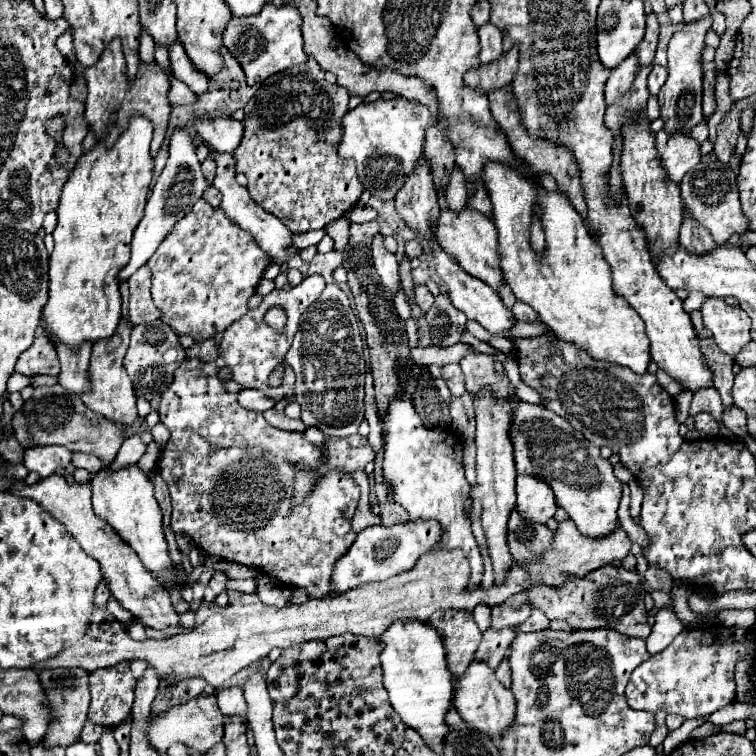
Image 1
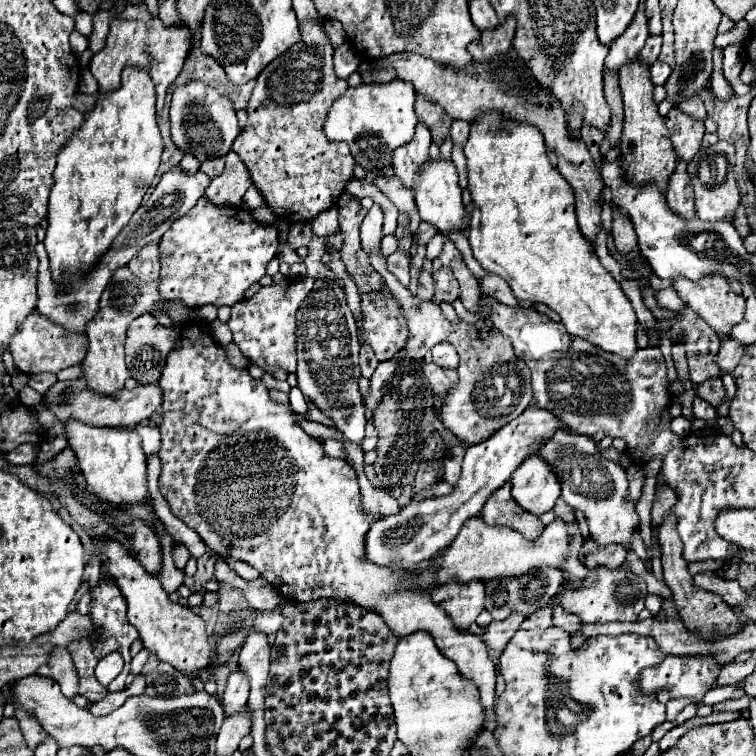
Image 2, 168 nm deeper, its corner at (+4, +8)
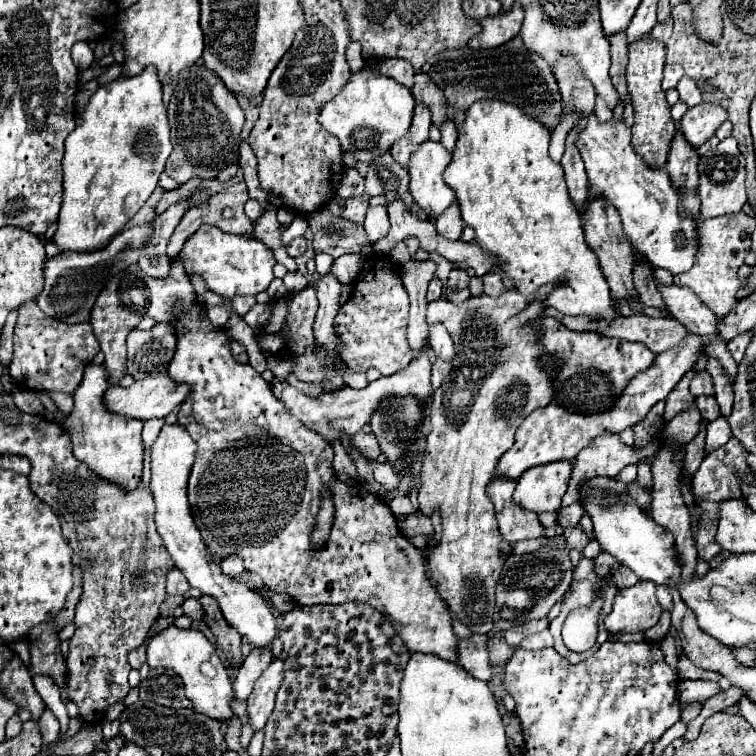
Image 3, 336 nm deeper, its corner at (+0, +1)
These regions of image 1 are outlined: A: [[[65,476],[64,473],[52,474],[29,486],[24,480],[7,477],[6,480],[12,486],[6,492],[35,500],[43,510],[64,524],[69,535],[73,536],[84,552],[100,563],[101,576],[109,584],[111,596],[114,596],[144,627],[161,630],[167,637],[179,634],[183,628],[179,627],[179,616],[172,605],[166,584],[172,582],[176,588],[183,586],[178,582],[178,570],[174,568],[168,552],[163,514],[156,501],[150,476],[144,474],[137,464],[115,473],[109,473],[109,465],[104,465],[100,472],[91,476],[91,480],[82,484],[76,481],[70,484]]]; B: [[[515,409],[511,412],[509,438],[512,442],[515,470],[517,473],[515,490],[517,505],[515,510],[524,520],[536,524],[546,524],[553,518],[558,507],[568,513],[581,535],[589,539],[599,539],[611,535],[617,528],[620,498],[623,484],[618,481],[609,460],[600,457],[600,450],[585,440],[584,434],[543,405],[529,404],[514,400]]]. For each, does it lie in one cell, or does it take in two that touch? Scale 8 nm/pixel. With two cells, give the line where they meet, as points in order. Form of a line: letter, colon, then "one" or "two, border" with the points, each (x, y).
A: two, border (91, 480), (91, 504), (93, 511), (112, 528), (135, 553), (147, 571), (165, 588)
B: two, border (517, 475), (527, 474), (541, 479), (551, 489), (554, 499), (559, 506)

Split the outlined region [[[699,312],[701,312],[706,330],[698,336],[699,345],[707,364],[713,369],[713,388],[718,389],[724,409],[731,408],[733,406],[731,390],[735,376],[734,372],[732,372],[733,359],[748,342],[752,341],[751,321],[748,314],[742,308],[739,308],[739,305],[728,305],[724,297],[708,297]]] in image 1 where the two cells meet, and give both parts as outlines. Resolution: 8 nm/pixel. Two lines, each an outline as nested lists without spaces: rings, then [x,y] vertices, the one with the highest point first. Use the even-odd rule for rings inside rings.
[[[724,297],[709,298],[699,310],[706,332],[713,337],[718,349],[730,359],[752,341],[751,321],[739,305],[728,305]]]
[[[704,331],[698,337],[702,354],[709,367],[713,369],[713,388],[718,389],[724,409],[731,408],[733,406],[731,390],[735,376],[732,372],[734,361],[718,349],[710,333]]]

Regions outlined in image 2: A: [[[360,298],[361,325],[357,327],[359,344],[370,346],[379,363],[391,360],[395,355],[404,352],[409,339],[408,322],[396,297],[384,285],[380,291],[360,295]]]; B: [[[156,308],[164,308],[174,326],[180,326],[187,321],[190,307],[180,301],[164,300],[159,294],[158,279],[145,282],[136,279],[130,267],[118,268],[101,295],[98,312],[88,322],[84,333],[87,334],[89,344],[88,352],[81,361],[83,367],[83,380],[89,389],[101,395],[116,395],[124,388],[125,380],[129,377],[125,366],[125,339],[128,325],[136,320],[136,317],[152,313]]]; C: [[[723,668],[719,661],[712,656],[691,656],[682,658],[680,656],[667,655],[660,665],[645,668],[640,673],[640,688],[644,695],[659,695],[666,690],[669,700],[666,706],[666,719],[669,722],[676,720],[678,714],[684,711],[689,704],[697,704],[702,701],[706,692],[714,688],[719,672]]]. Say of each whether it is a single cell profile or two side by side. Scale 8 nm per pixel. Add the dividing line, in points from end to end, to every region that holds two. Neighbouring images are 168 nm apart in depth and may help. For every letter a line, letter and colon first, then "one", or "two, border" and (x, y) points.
A: one
B: one
C: two, border (669, 699), (690, 698), (696, 703)

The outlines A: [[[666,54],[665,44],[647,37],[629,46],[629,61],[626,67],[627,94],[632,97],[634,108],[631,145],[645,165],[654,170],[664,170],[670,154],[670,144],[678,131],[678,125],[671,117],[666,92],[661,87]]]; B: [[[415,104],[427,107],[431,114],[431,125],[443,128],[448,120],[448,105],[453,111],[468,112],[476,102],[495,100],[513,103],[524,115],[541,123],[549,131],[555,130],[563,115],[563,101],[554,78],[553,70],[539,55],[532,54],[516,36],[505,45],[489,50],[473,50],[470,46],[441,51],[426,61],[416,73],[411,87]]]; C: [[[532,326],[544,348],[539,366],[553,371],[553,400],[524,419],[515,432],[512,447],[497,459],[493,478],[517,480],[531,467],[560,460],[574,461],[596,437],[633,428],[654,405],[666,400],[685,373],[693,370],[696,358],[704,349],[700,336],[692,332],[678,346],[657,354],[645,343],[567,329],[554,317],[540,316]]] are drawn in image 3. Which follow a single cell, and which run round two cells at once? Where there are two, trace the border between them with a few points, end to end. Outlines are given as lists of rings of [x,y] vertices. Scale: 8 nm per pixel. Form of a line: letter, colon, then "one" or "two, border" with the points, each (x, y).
A: one
B: two, border (418, 71), (423, 73), (441, 91), (447, 105)
C: two, border (657, 354), (653, 364), (640, 372), (614, 405), (603, 412), (573, 413), (552, 402)

